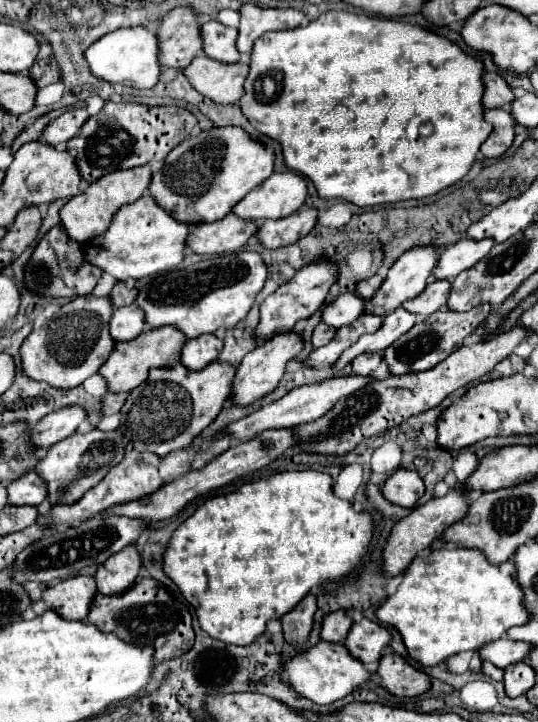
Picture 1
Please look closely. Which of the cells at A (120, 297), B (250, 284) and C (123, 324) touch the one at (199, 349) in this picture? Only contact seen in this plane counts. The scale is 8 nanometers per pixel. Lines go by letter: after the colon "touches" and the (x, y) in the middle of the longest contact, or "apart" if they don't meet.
A: apart
B: touches (200, 335)
C: apart

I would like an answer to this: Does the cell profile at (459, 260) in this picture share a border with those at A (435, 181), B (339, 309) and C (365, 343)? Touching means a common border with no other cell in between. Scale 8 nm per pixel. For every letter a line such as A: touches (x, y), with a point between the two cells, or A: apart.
A: apart
B: apart
C: apart

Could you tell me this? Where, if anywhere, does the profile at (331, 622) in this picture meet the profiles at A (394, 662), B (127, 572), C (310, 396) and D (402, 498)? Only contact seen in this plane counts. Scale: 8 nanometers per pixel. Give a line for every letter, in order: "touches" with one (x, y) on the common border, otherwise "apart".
A: apart
B: apart
C: apart
D: apart

